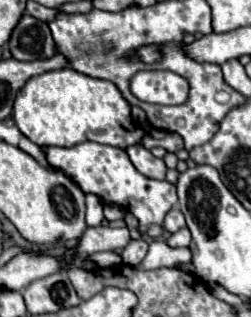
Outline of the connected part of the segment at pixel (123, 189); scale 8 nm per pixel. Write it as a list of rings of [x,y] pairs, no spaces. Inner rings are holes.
[[[78,143],[74,147],[48,147],[46,149],[46,161],[50,169],[62,171],[68,175],[84,193],[92,193],[100,197],[108,205],[118,205],[126,211],[130,211],[138,219],[138,231],[146,233],[150,225],[158,223],[162,225],[164,215],[176,205],[176,187],[168,181],[158,179],[146,179],[140,171],[134,171],[134,165],[130,163],[128,155],[120,147],[112,145],[100,145],[100,143]]]

